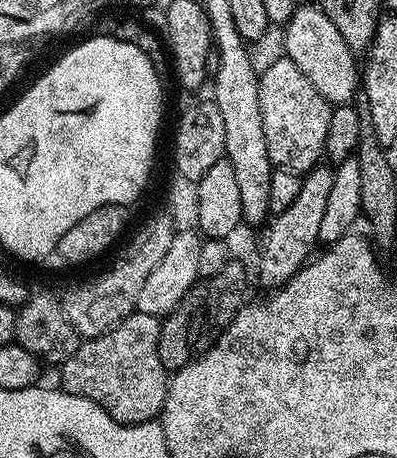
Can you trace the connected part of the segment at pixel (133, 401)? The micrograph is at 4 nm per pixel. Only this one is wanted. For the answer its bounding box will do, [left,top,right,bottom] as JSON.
[61,309,168,423]

